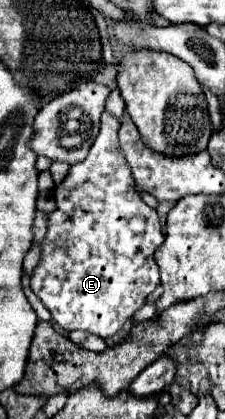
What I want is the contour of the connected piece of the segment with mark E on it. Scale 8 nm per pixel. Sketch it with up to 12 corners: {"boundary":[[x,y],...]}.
{"boundary":[[120,121],[54,187],[32,291],[116,335],[160,285]]}

